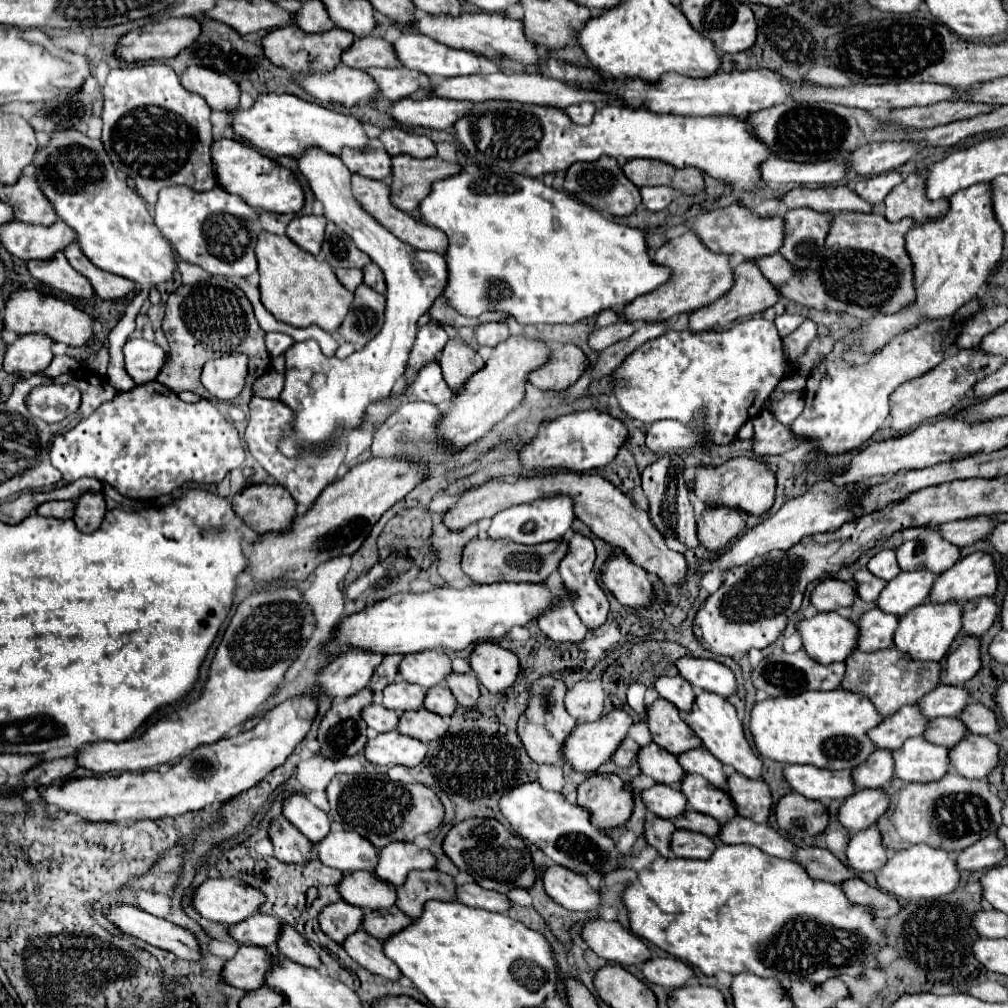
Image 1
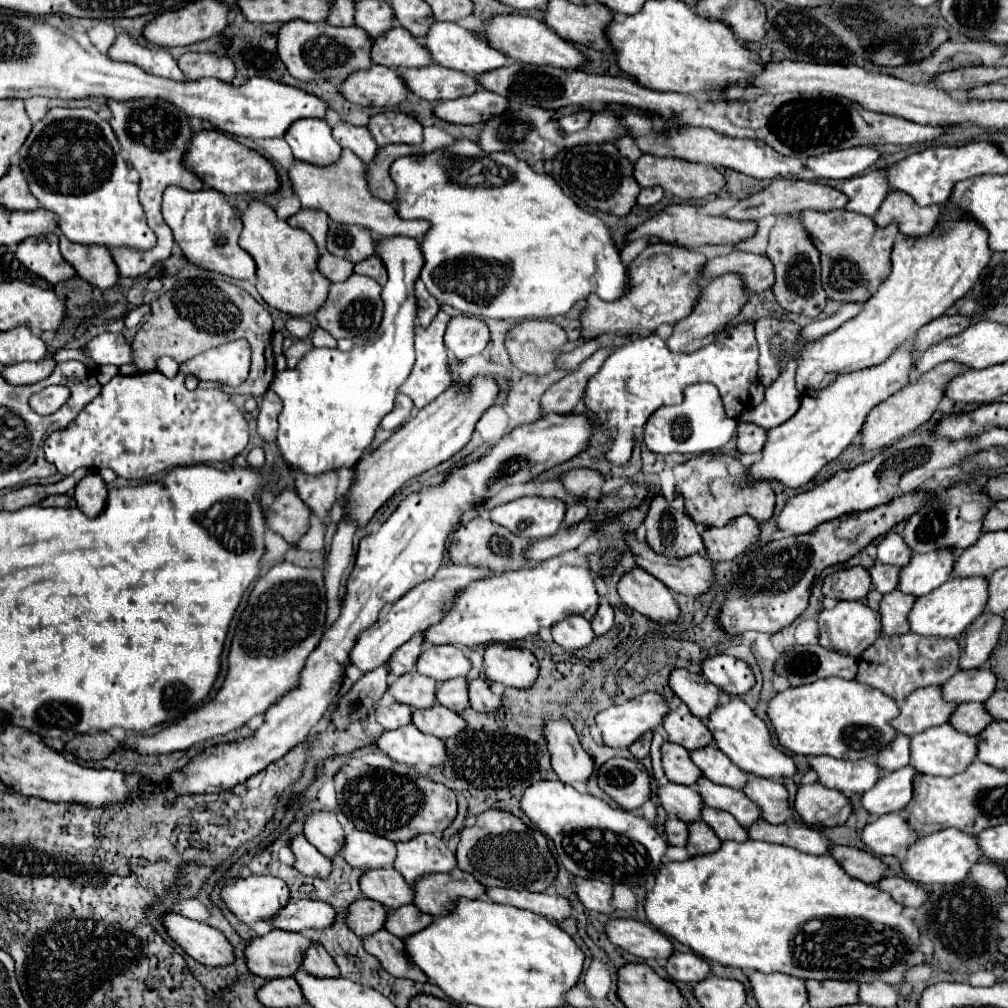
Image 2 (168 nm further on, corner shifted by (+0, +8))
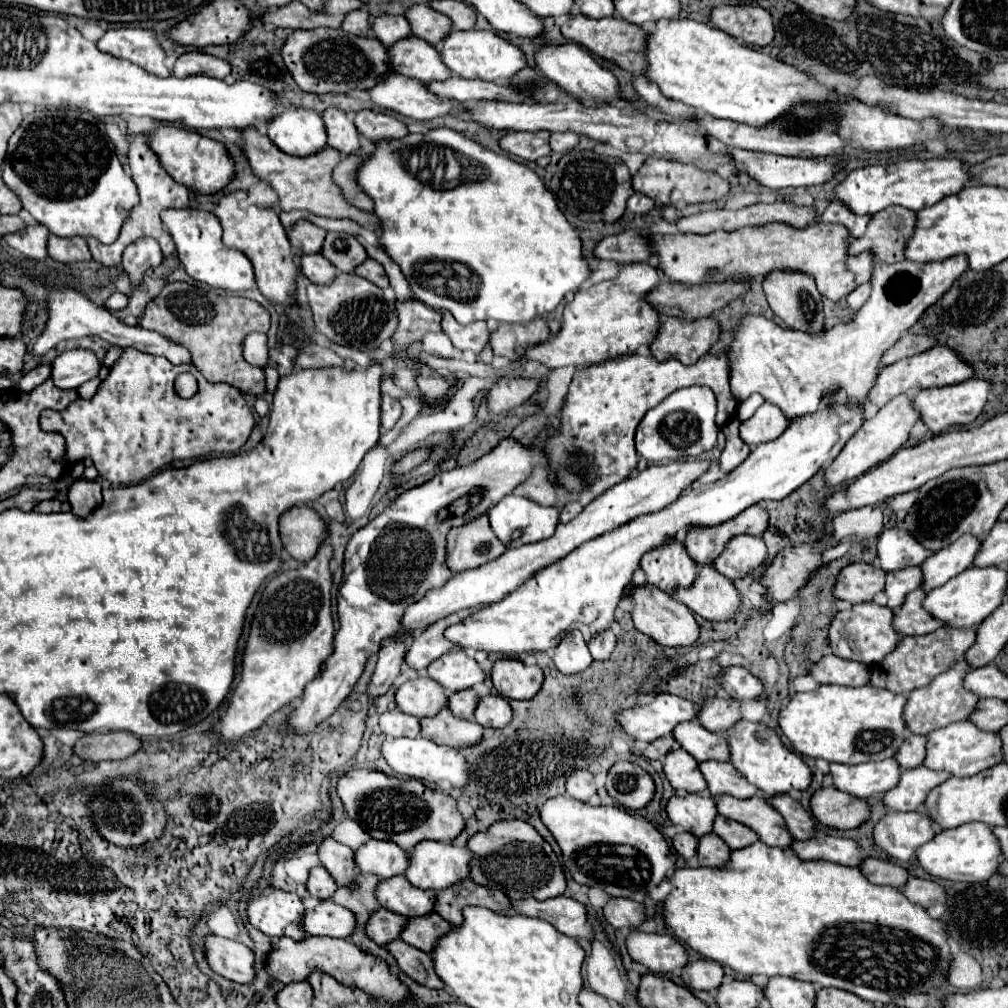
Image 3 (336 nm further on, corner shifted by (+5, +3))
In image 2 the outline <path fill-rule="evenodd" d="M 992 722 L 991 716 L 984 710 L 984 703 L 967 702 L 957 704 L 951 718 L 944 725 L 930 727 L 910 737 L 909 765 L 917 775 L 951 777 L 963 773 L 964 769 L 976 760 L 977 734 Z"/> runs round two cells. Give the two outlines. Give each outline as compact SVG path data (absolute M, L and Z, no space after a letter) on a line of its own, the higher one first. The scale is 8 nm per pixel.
M981 702L957 704L957 708L954 709L948 721L953 729L970 736L977 736L991 722L992 718L988 716L984 710L984 703Z
M949 723L930 727L910 737L910 761L909 765L915 769L917 775L927 774L931 776L951 777L956 773L963 773L964 769L976 760L977 754L976 736L959 733Z

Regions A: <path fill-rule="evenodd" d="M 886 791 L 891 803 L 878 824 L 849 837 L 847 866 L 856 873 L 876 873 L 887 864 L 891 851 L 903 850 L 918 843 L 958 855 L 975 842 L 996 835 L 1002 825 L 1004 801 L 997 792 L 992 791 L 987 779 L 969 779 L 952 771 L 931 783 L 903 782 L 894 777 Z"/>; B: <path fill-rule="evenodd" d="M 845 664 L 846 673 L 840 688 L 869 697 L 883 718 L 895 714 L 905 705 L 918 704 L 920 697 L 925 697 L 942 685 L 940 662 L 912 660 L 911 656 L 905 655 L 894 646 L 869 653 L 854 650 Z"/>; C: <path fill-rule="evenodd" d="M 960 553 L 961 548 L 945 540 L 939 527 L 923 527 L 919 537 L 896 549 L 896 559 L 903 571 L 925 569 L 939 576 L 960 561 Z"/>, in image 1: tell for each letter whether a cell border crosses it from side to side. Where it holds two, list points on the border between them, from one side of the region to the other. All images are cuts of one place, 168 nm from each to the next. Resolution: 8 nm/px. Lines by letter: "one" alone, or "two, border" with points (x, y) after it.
A: two, border (878, 824), (881, 841), (890, 851)
B: one
C: one

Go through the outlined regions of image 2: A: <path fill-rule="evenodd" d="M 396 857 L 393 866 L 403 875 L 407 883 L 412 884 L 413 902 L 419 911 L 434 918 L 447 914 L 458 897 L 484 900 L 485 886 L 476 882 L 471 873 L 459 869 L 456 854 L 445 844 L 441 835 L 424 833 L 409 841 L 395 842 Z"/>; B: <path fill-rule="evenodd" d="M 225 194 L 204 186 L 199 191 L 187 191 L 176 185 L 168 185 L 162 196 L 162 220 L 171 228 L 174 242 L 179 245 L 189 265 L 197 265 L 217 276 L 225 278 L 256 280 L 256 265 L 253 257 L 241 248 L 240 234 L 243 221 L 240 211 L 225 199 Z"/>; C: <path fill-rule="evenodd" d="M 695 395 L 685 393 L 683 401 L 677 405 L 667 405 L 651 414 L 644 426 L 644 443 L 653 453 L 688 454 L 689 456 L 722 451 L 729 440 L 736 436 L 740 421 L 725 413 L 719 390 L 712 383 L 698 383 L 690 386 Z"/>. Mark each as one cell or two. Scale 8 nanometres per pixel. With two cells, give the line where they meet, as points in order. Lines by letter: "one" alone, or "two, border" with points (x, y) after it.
A: two, border (456, 867), (449, 872), (424, 873), (411, 883)
B: one
C: one

